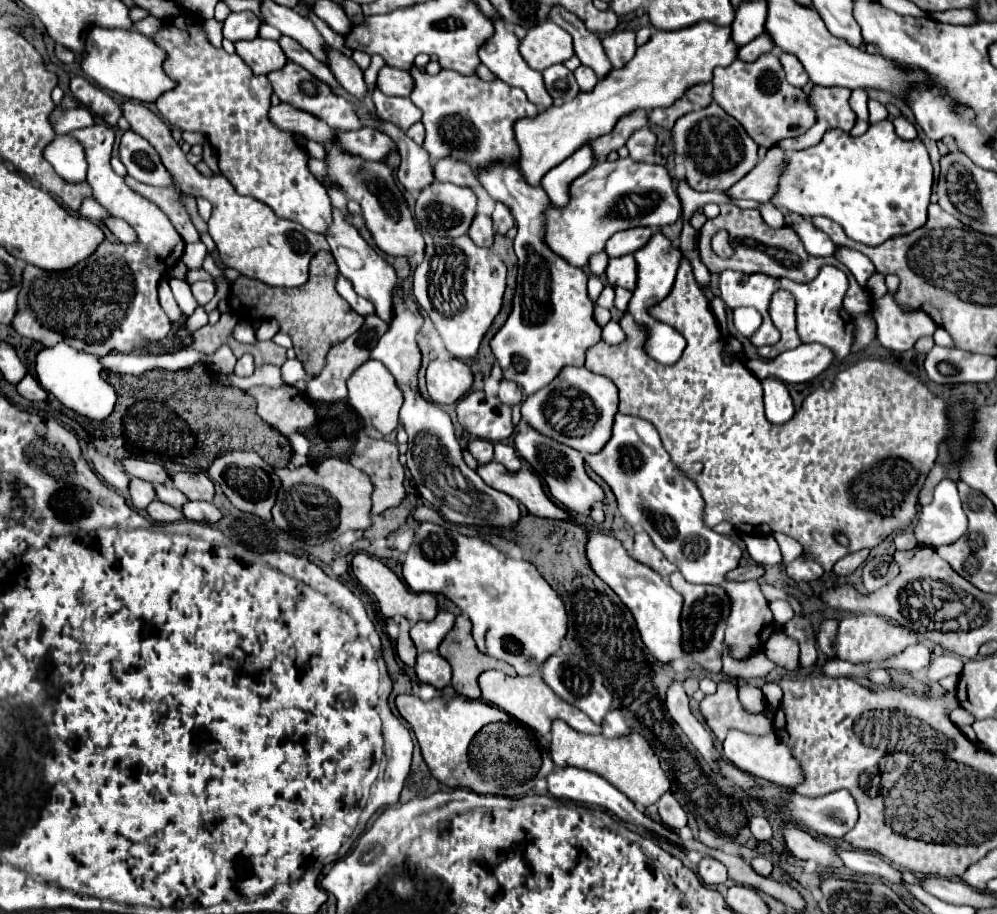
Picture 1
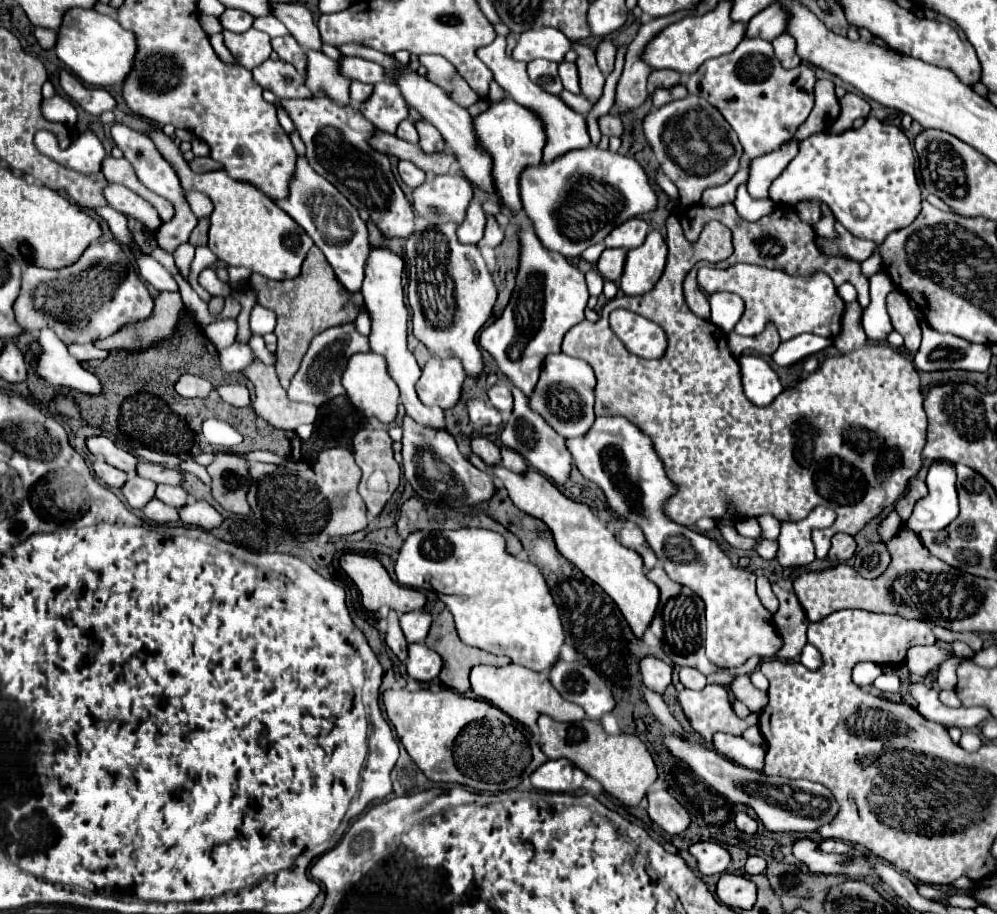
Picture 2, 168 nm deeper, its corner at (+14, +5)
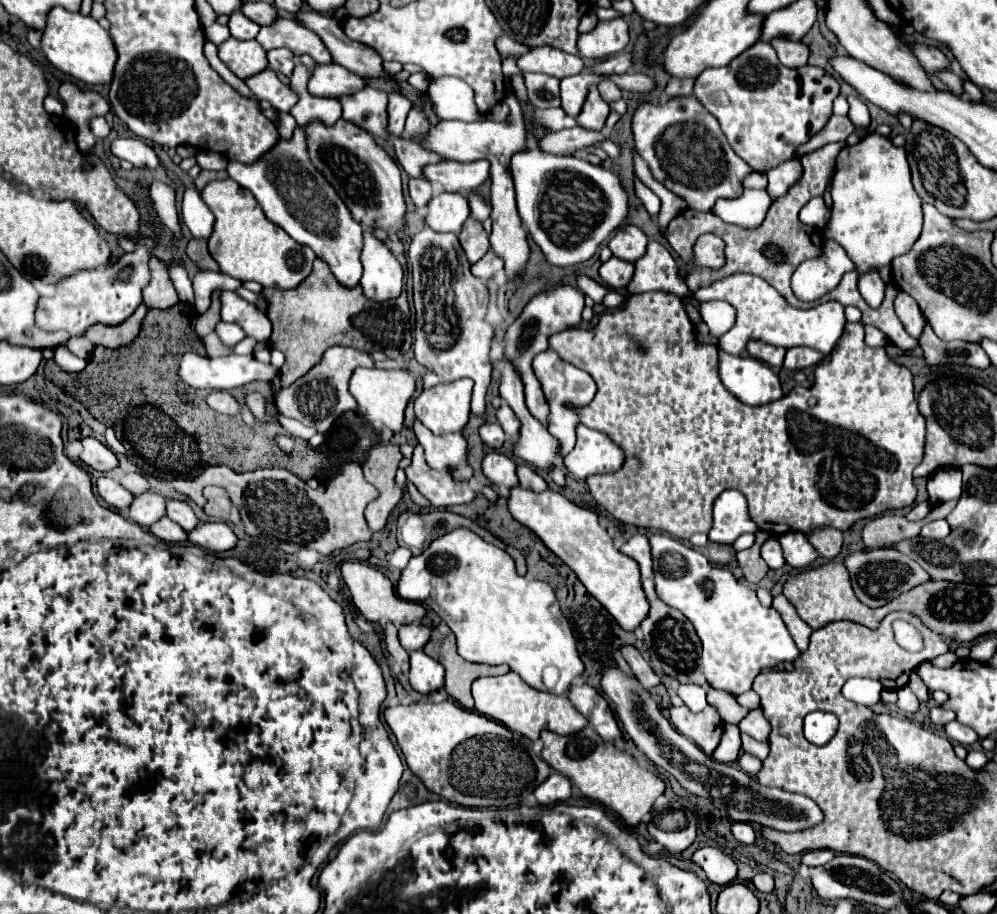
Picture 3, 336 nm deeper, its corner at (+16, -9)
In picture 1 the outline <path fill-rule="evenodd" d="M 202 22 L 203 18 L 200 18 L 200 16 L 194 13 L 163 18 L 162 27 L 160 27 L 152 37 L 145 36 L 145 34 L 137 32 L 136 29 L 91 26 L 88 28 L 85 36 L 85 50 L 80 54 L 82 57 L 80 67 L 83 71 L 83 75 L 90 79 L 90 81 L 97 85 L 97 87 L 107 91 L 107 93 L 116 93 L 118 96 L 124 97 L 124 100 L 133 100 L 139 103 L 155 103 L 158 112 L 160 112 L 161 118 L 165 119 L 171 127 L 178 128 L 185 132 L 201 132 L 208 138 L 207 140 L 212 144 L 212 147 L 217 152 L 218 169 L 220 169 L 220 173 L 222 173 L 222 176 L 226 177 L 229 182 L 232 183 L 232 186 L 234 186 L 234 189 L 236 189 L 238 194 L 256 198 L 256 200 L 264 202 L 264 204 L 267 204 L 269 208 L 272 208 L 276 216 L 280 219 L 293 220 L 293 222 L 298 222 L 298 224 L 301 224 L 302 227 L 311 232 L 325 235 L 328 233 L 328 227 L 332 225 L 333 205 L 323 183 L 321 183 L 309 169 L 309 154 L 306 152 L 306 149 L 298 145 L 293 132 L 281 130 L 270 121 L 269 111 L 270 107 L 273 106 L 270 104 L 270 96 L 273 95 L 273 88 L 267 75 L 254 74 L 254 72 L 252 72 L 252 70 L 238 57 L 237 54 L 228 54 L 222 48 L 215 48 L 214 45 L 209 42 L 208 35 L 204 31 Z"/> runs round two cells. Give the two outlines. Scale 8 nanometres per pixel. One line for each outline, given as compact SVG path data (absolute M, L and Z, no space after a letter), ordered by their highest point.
M194 13L180 14L180 16L170 16L169 18L162 19L162 27L160 27L159 30L152 35L152 41L157 46L160 46L166 54L166 59L163 63L164 73L176 82L176 86L174 86L172 90L164 92L155 102L161 118L165 119L171 127L178 128L185 132L201 132L205 137L207 137L207 140L210 144L212 144L212 147L217 152L218 169L220 169L220 173L222 173L222 176L226 177L229 182L232 183L232 186L234 186L234 189L236 189L238 194L256 198L256 200L264 202L264 204L267 204L269 208L272 208L276 216L280 219L293 220L293 222L298 222L298 224L301 224L302 227L310 230L311 232L325 235L328 233L328 227L332 225L333 205L328 197L327 190L324 188L323 183L321 183L309 169L309 154L306 152L306 149L298 145L293 132L281 130L270 121L269 111L270 107L273 106L270 104L270 96L273 95L273 88L267 78L267 75L254 74L254 72L252 72L252 70L238 57L237 54L228 54L222 48L215 48L214 45L209 42L208 35L204 31L202 22L203 18L200 18L200 16Z
M91 26L85 36L85 50L80 55L83 75L97 87L107 93L116 93L124 100L155 103L164 92L176 86L176 82L164 73L164 50L152 41L152 37L136 29Z

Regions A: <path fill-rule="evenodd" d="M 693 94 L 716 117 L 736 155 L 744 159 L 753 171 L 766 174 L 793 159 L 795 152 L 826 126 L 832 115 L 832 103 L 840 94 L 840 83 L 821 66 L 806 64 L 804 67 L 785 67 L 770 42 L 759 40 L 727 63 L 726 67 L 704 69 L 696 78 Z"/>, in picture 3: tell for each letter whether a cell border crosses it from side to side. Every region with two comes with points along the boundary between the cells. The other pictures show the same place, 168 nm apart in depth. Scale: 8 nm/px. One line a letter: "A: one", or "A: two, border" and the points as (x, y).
A: one

